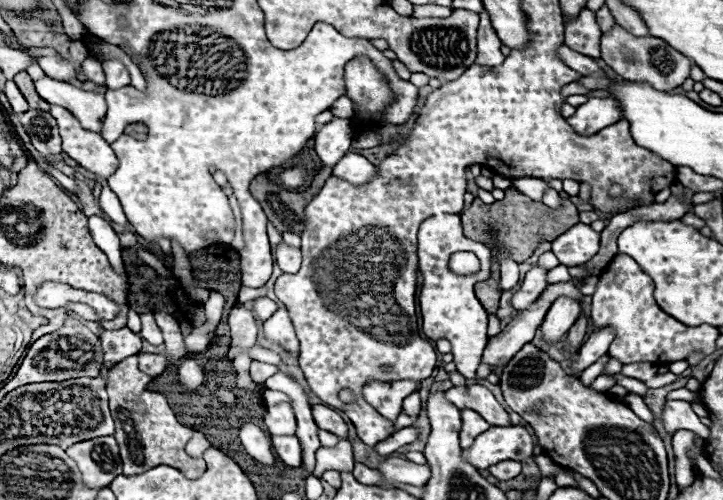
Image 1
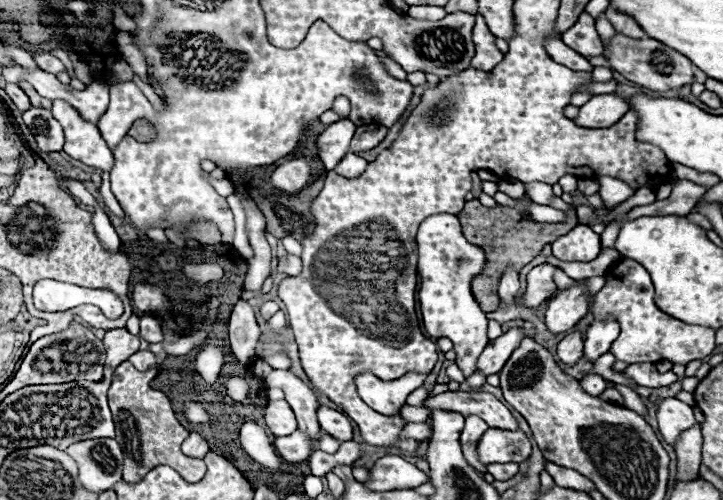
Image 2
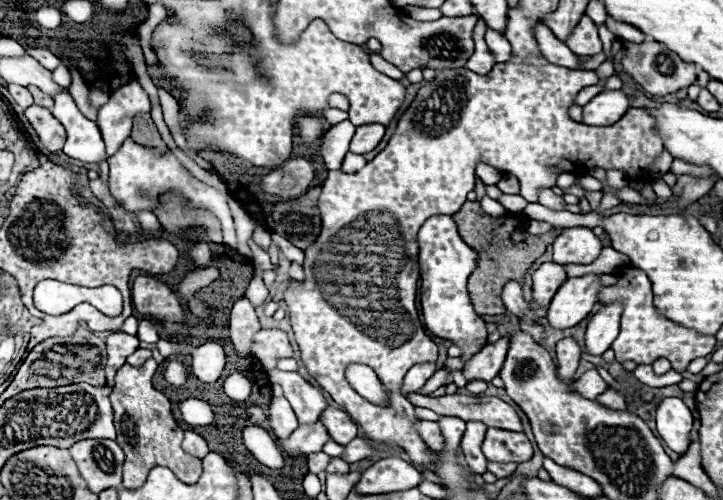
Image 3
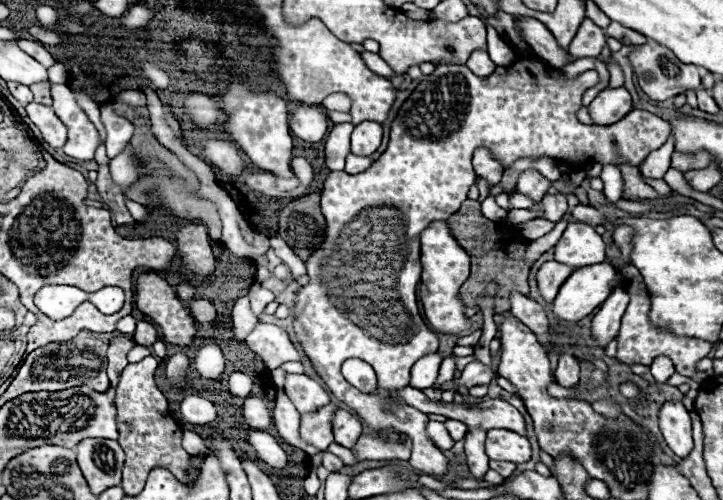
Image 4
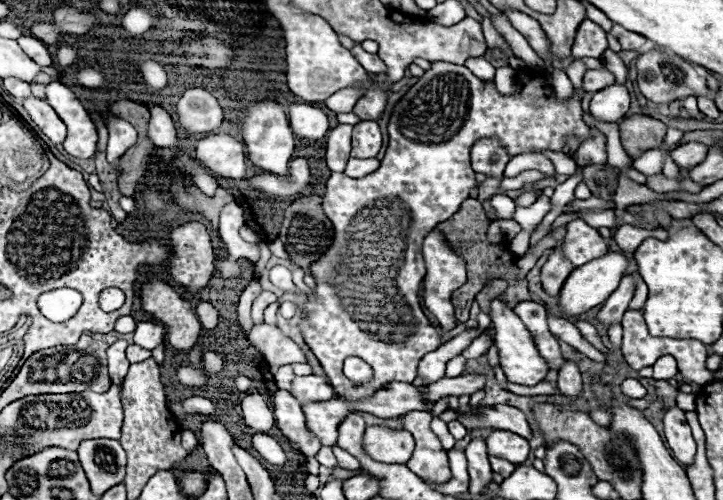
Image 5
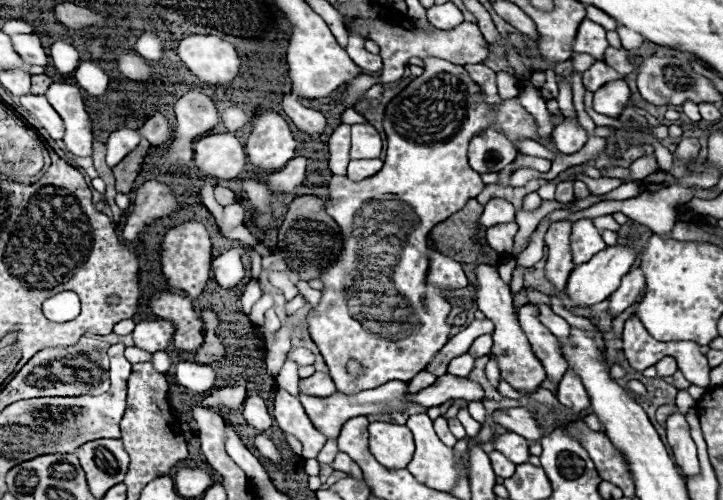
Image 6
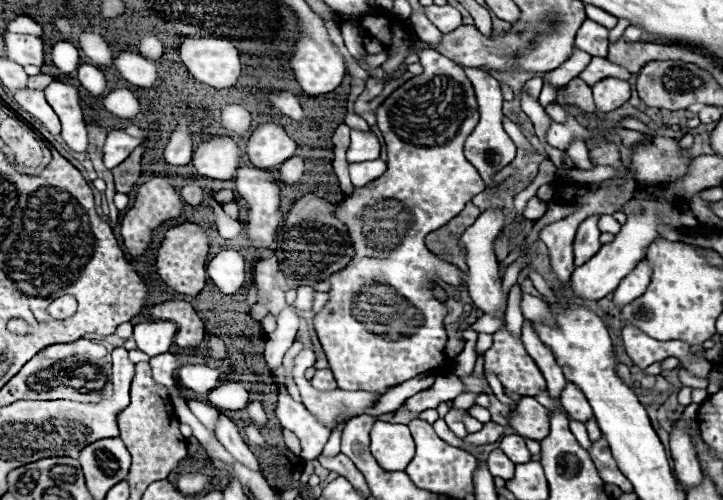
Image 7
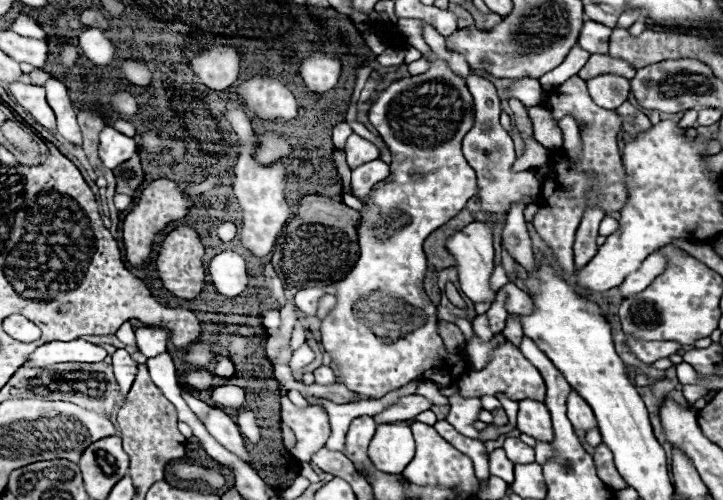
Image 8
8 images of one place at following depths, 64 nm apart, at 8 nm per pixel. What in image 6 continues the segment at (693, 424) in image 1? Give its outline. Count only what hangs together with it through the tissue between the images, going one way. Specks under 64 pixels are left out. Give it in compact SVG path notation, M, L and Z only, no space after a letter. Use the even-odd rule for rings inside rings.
M674 412L668 416L666 434L668 434L666 438L672 448L674 460L676 460L678 468L682 470L682 474L684 476L698 474L700 466L698 466L698 458L696 458L696 444L690 438L690 426L688 426L684 414Z

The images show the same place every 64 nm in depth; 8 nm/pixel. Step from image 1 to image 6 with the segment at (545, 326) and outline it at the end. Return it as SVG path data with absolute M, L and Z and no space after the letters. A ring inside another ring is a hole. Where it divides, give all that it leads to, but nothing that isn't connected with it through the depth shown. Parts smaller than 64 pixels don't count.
M618 244L618 246L608 246L600 254L596 254L590 262L576 266L568 278L566 284L566 294L572 302L572 306L582 308L582 306L592 306L598 304L606 298L610 298L612 292L618 290L620 280L630 272L630 266L636 260L636 246L634 244Z

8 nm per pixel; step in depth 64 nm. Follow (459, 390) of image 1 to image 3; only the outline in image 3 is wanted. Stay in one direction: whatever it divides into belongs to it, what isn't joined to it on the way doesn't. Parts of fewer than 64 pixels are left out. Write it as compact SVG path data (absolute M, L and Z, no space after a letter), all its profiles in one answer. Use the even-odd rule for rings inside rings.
M416 392L408 394L414 406L434 410L444 416L458 416L462 420L480 420L488 428L502 428L512 432L522 432L522 424L514 408L496 396L464 396L464 394L444 394L440 398L420 396Z

